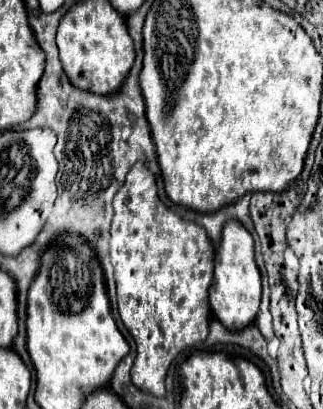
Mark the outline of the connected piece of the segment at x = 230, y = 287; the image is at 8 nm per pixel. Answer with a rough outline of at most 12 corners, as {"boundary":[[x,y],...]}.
{"boundary":[[227,221],[209,303],[229,331],[251,325],[261,305],[253,237]]}

